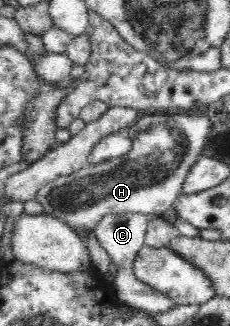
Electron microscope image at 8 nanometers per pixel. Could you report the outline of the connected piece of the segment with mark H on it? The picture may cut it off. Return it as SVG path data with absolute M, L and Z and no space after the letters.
M192 110L183 113L141 114L136 123L125 130L130 136L132 149L122 157L125 164L108 165L108 160L96 165L86 164L80 171L70 175L60 176L42 186L35 200L44 207L44 214L64 221L71 229L94 232L99 222L108 215L123 215L140 213L151 218L166 212L174 200L181 195L181 189L190 168L200 157L200 151L210 133L211 123L204 113L193 113Z

